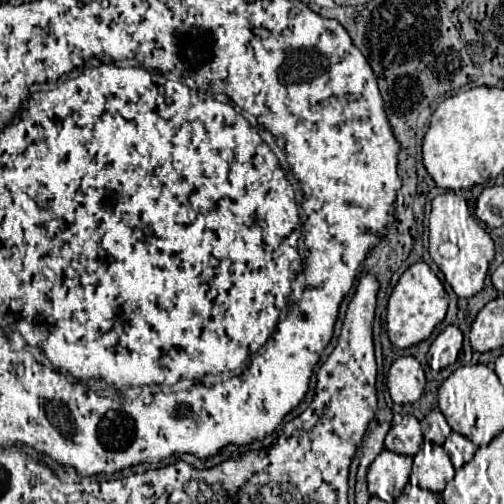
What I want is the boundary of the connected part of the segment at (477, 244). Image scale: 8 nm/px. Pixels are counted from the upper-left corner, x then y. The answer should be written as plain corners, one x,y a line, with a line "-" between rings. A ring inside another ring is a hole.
453,191
441,193
433,199
433,209
429,217
429,253
445,275
457,297
473,297
483,289
489,263
495,257
493,239
489,233
475,223
469,213
467,201
457,197

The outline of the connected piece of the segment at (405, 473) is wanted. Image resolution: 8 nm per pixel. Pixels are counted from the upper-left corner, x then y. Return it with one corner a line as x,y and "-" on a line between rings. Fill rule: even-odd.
387,449
381,451
367,473
369,493
387,503
393,503
407,485
412,465
413,459
407,455
399,455

